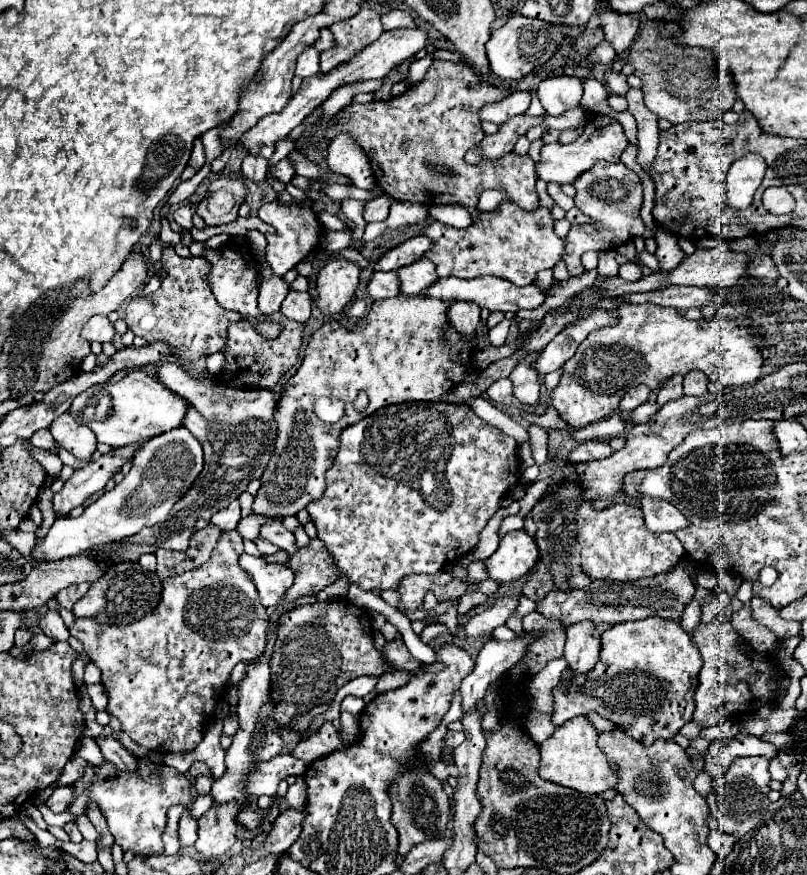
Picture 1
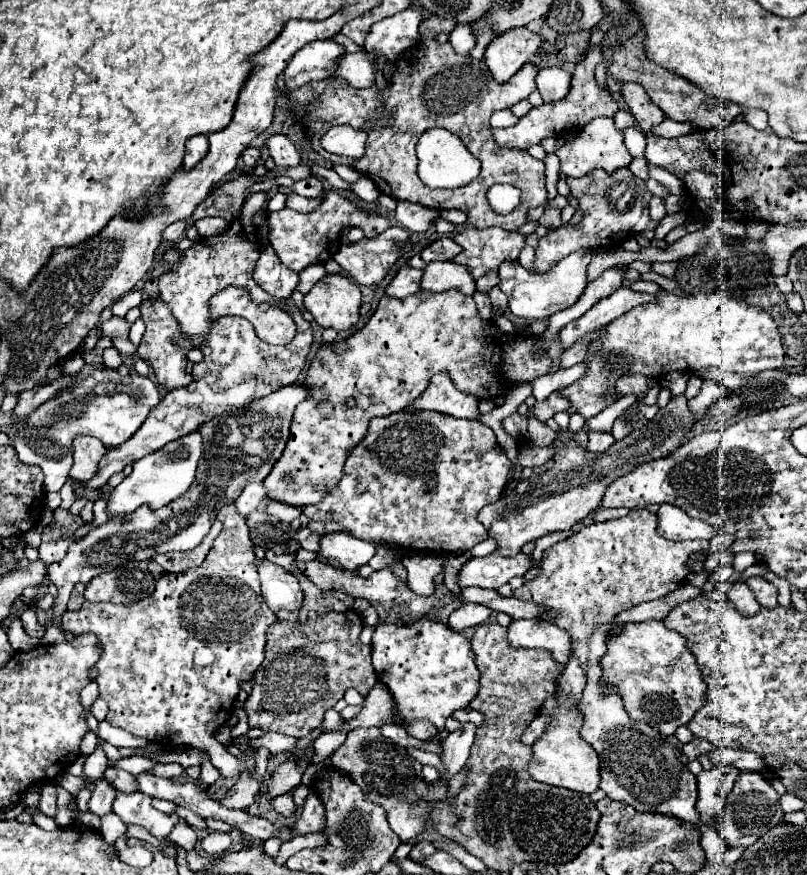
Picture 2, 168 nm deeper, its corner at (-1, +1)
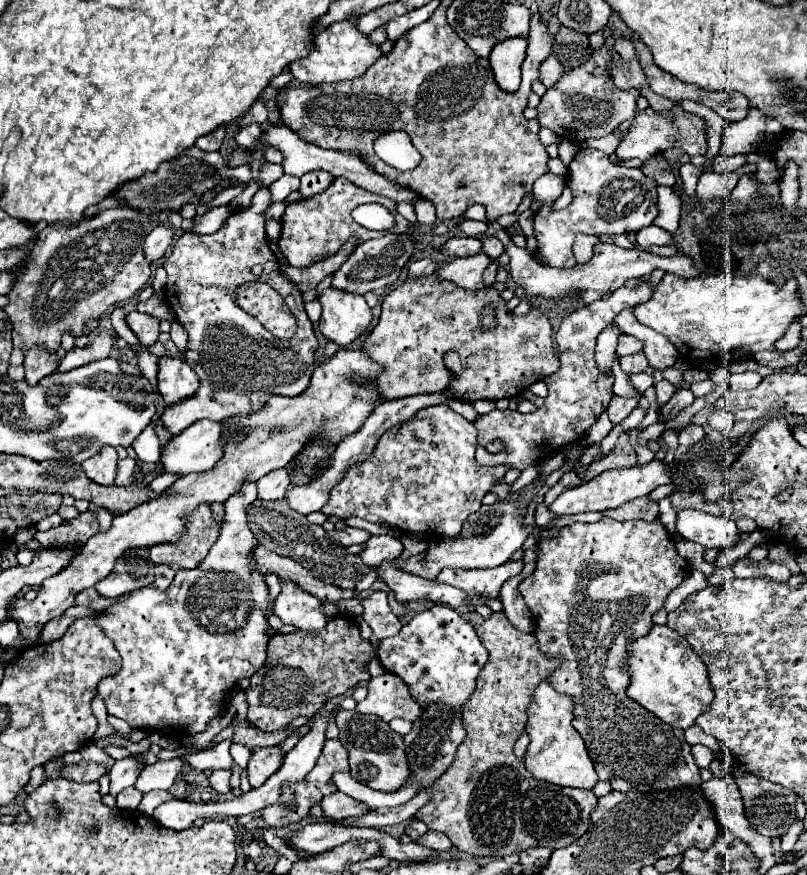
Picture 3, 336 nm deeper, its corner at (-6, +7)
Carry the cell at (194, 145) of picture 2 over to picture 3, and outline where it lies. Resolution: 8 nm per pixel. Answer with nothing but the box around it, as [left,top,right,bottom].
[195,126,225,152]

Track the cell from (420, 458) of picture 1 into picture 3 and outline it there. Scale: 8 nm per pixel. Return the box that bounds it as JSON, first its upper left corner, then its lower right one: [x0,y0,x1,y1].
[321,406,509,538]

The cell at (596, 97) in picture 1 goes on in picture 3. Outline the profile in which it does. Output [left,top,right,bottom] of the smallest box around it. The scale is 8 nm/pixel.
[537,50,639,142]

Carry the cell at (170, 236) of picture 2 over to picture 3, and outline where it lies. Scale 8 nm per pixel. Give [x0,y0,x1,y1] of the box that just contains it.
[143,226,175,262]

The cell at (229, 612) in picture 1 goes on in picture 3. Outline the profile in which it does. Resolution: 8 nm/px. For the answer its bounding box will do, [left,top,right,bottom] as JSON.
[95,482,269,736]

